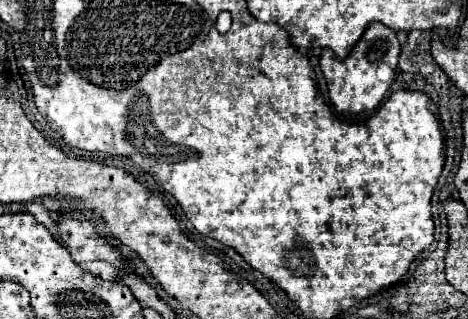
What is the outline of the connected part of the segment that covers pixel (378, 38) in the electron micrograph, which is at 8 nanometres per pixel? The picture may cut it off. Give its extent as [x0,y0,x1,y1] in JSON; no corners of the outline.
[320,22,400,114]

